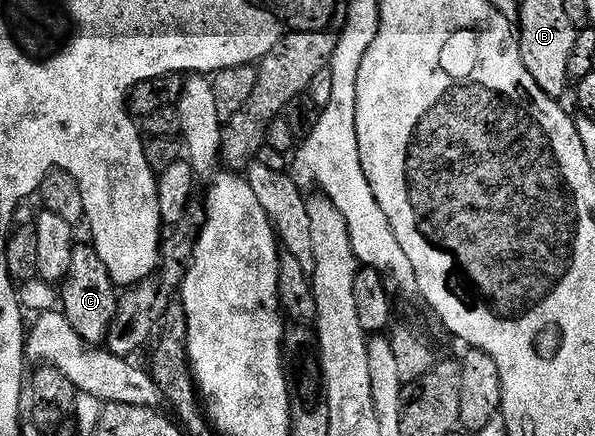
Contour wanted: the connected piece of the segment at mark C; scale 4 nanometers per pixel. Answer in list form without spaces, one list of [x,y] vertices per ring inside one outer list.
[[[76,245],[69,272],[61,283],[61,310],[78,336],[92,346],[102,345],[118,312],[119,294],[105,262],[94,245]]]

